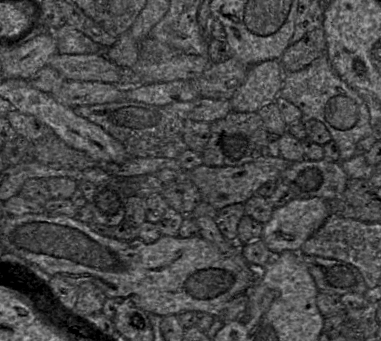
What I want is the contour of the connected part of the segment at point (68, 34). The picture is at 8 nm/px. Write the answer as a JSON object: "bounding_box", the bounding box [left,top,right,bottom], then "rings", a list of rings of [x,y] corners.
{"bounding_box":[53,23,105,55],"rings":[[[68,23],[53,30],[53,34],[58,44],[57,53],[105,55],[105,49]]]}

